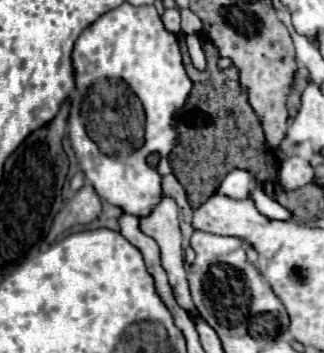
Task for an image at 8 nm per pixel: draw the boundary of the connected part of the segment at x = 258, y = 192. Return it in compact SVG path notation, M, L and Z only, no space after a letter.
M256 181L254 189L250 191L250 195L254 197L256 207L270 219L290 219L290 213L278 205L272 197L268 197L268 193L264 193L264 181Z

